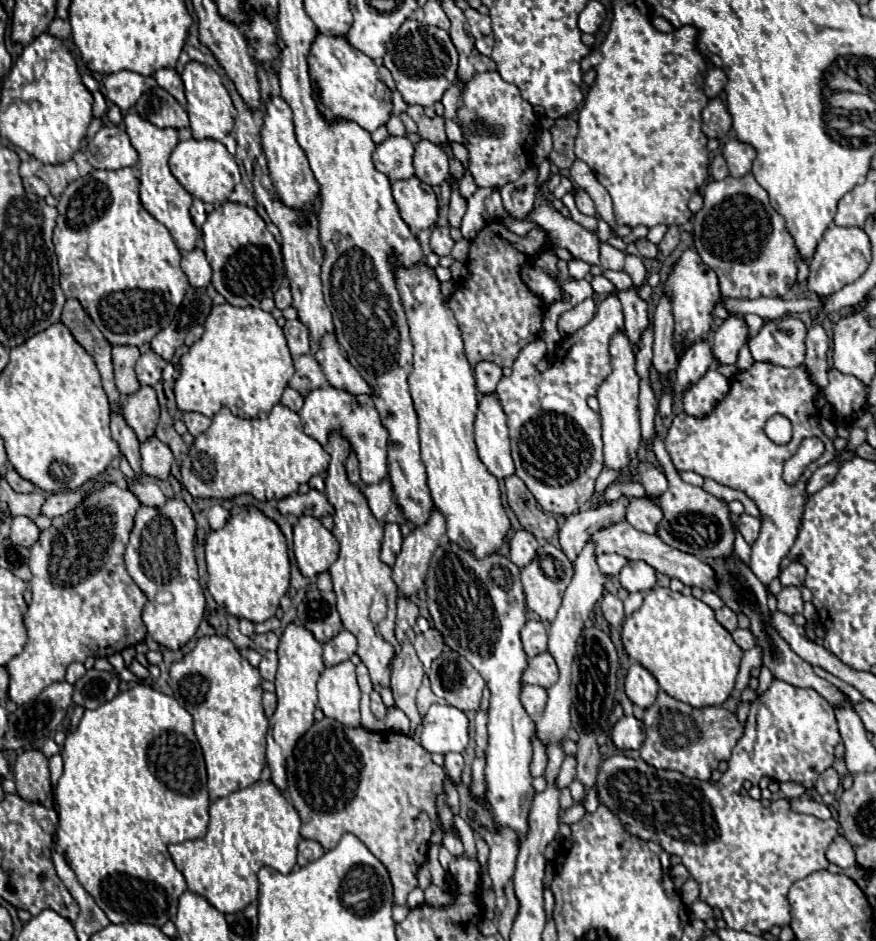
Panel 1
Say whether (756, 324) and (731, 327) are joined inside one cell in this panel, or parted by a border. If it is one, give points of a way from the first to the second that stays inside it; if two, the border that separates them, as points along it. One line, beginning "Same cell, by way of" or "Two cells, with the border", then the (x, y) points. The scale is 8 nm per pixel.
Two cells, with the border (730, 315), (736, 316), (737, 318), (742, 318), (746, 322), (747, 326), (749, 326), (749, 339)

